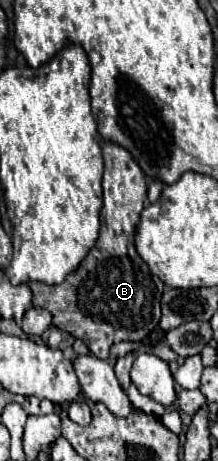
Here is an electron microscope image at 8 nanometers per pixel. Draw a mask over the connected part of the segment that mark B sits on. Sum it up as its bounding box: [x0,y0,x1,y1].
[33,143,163,357]

